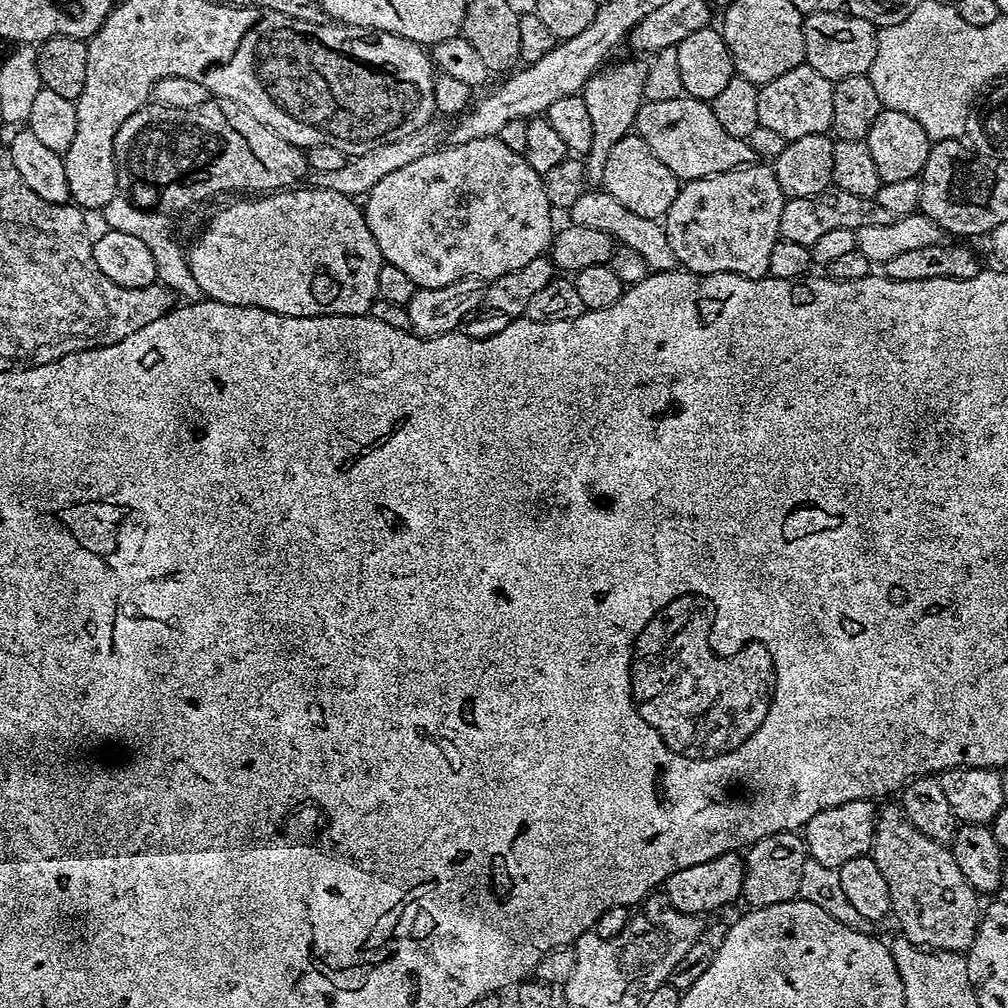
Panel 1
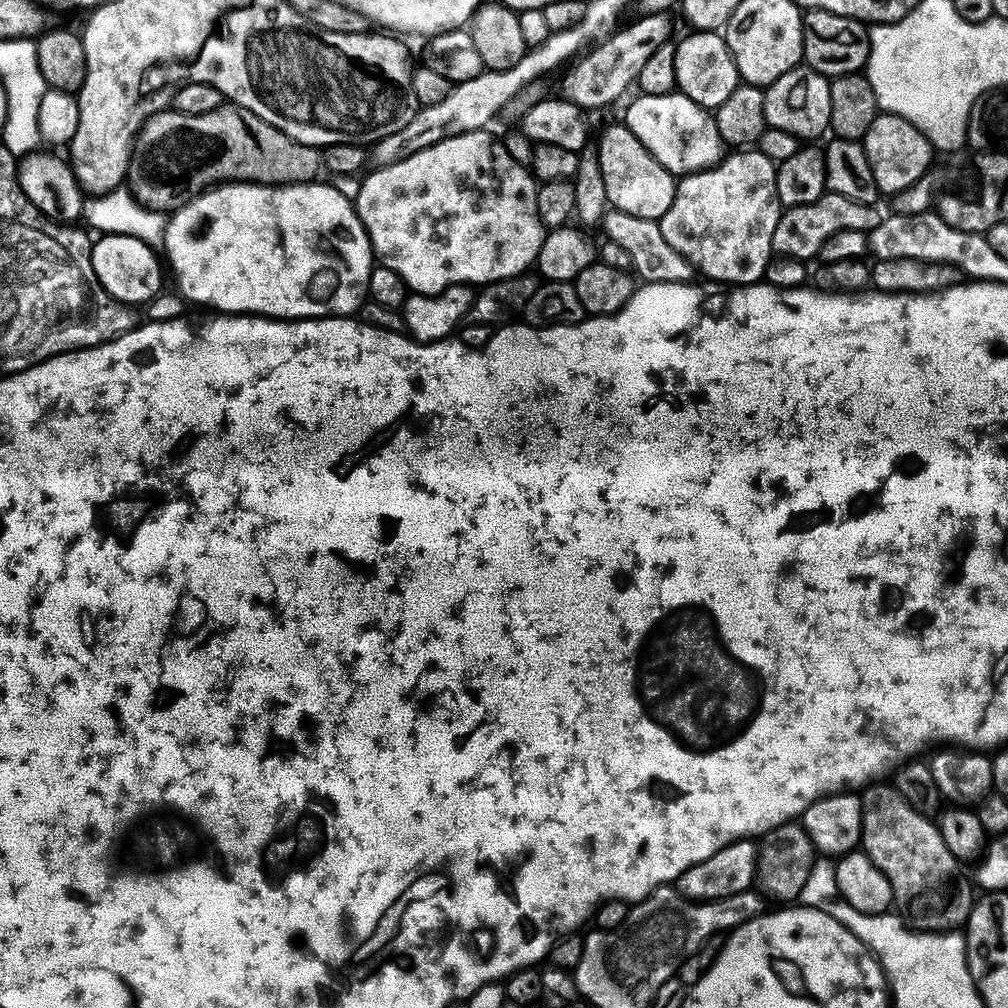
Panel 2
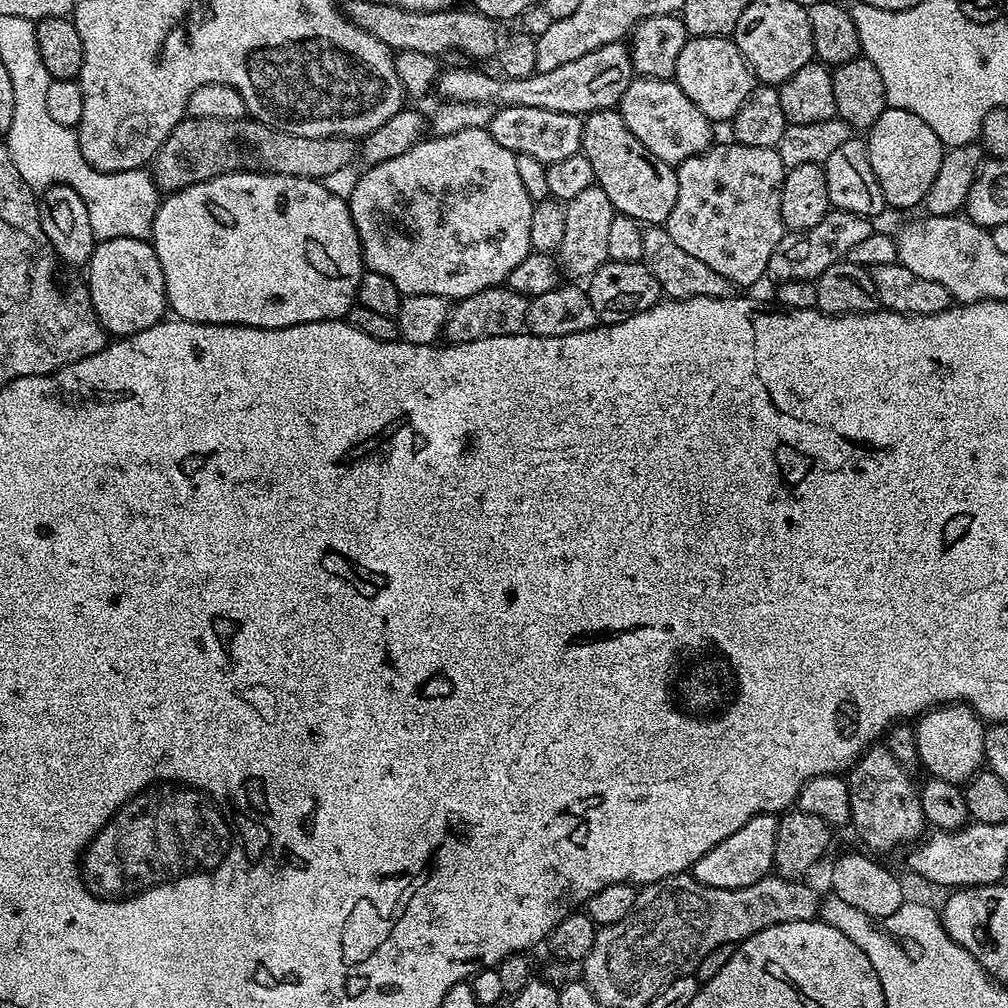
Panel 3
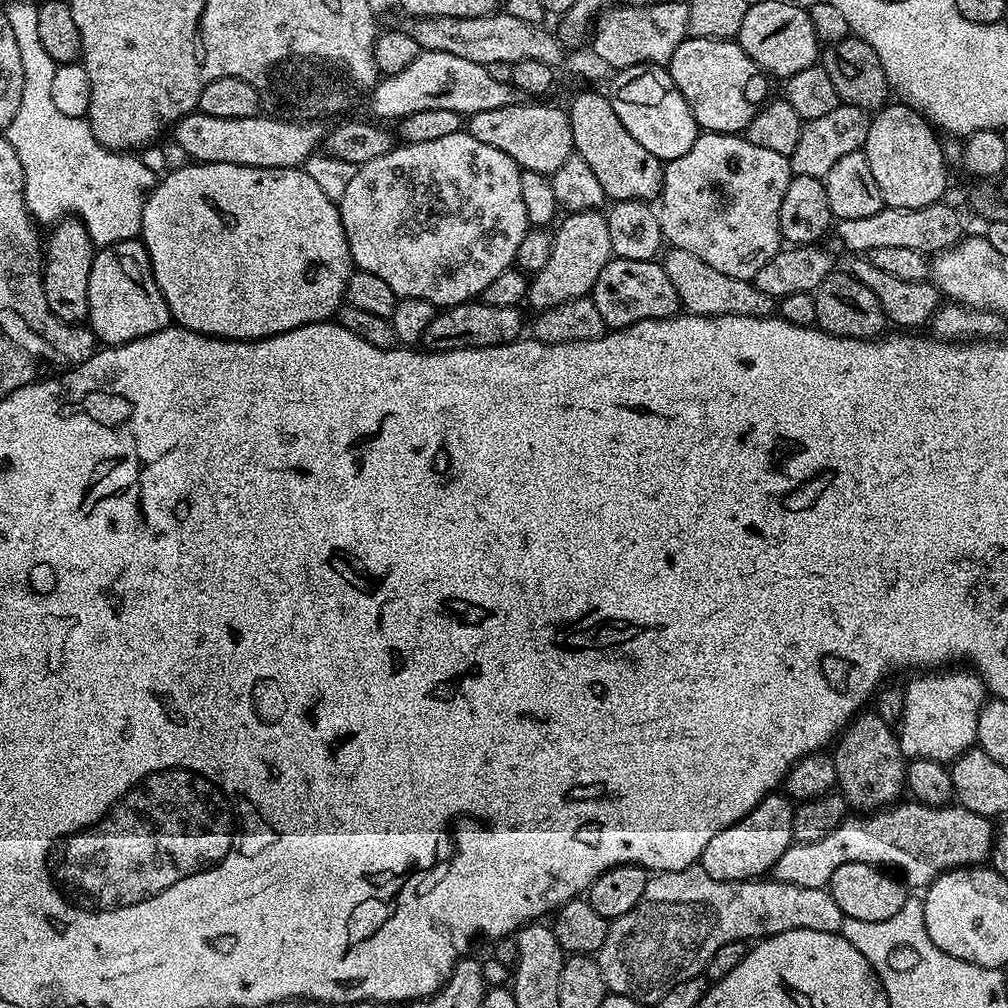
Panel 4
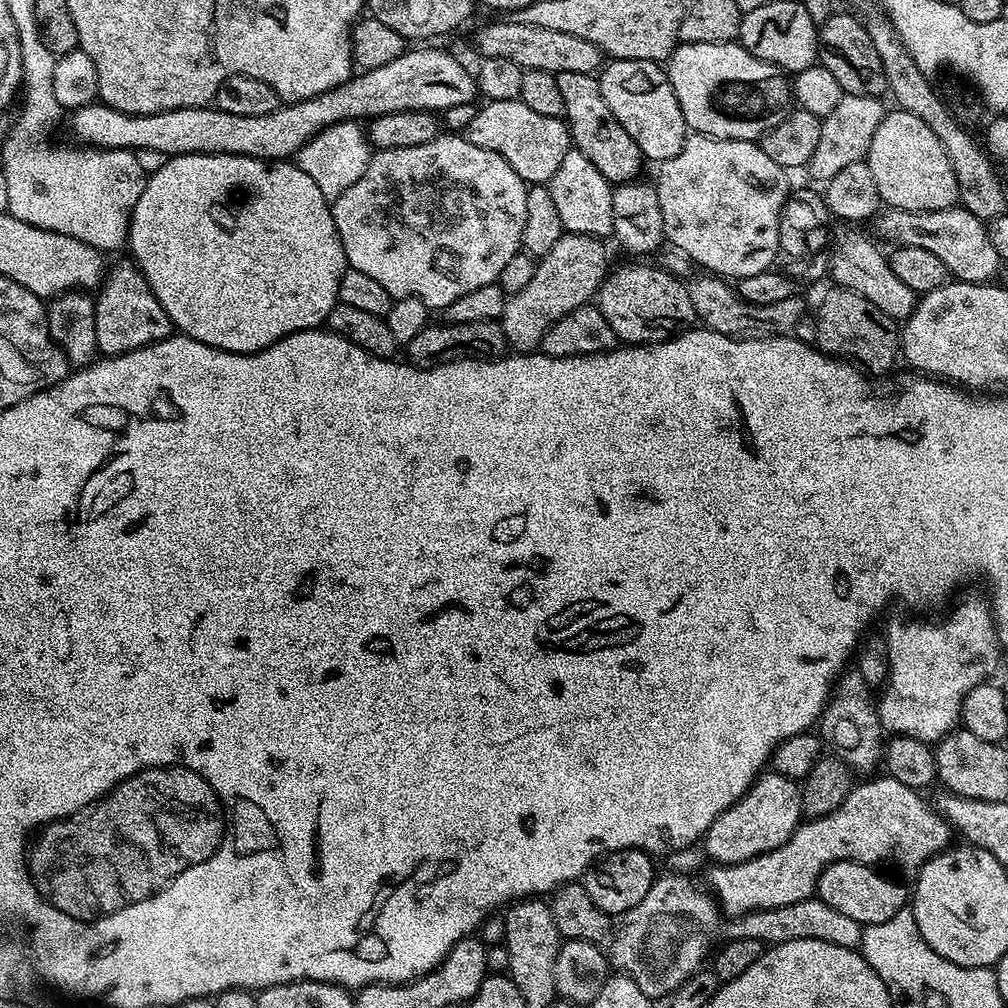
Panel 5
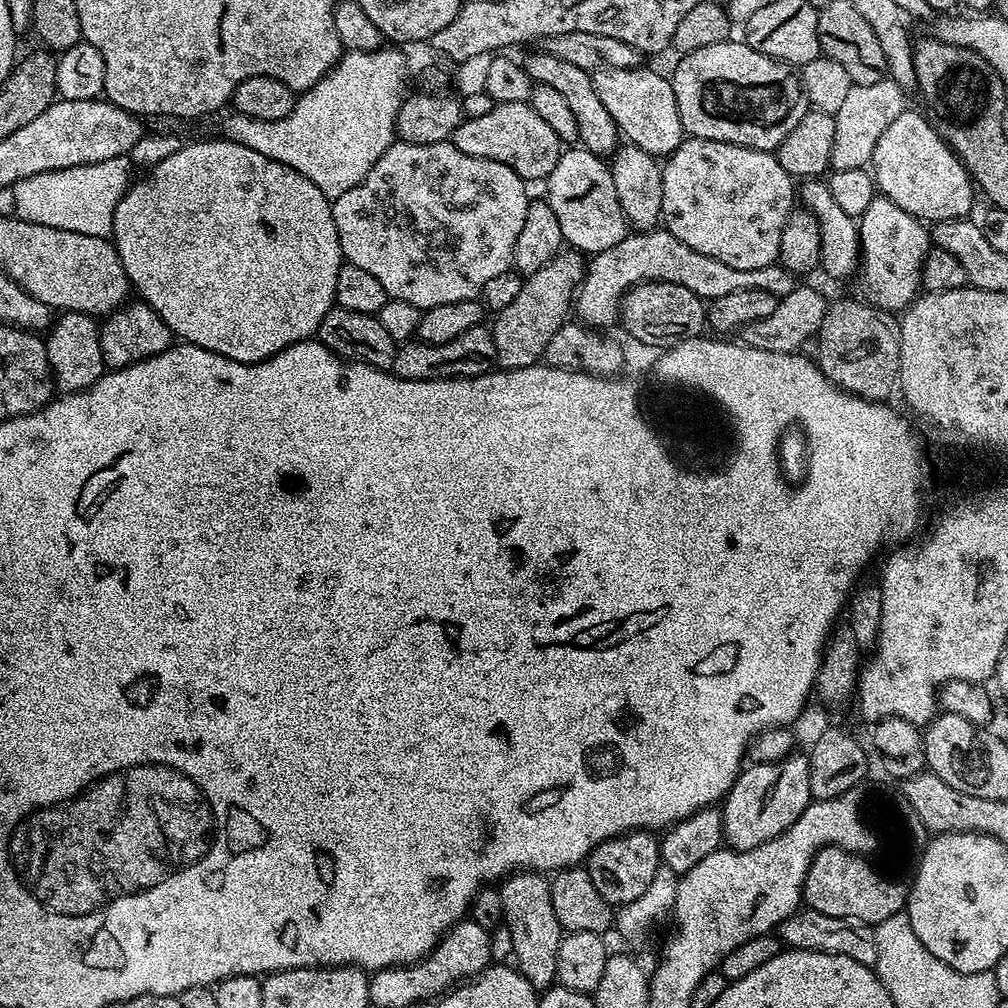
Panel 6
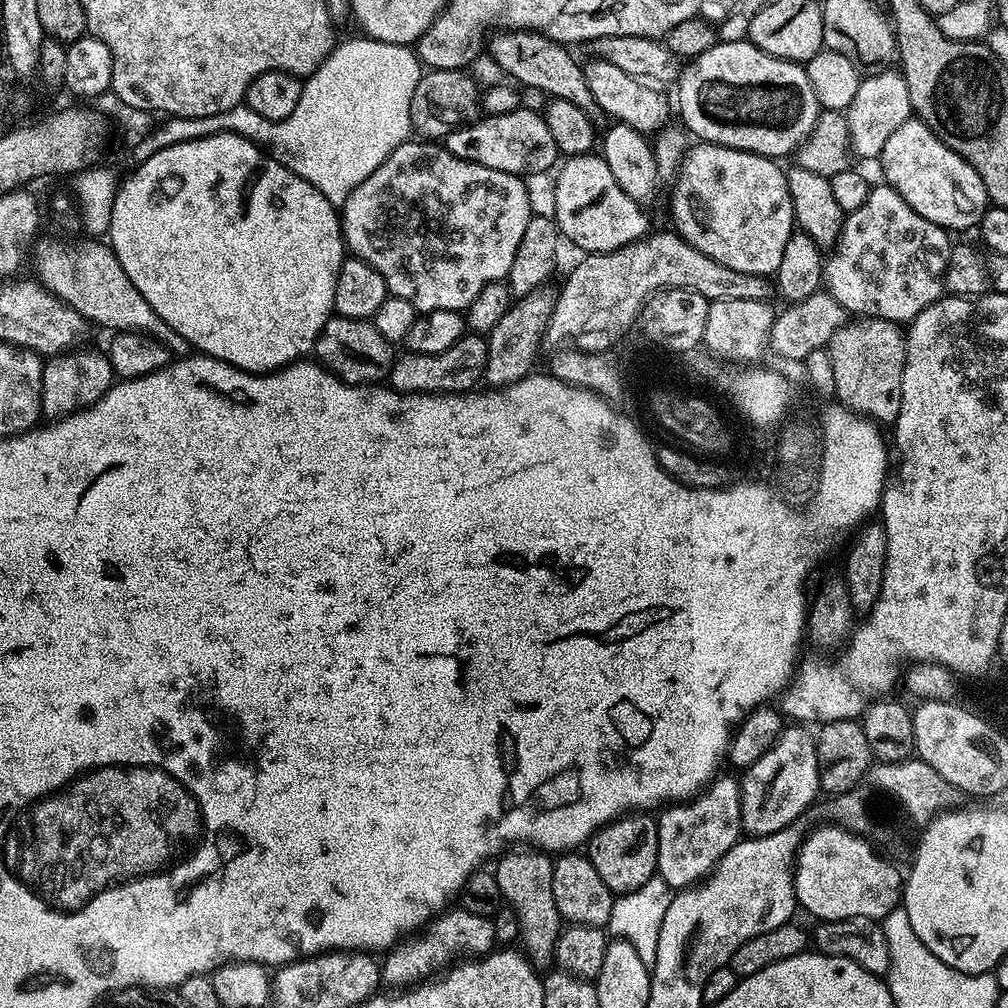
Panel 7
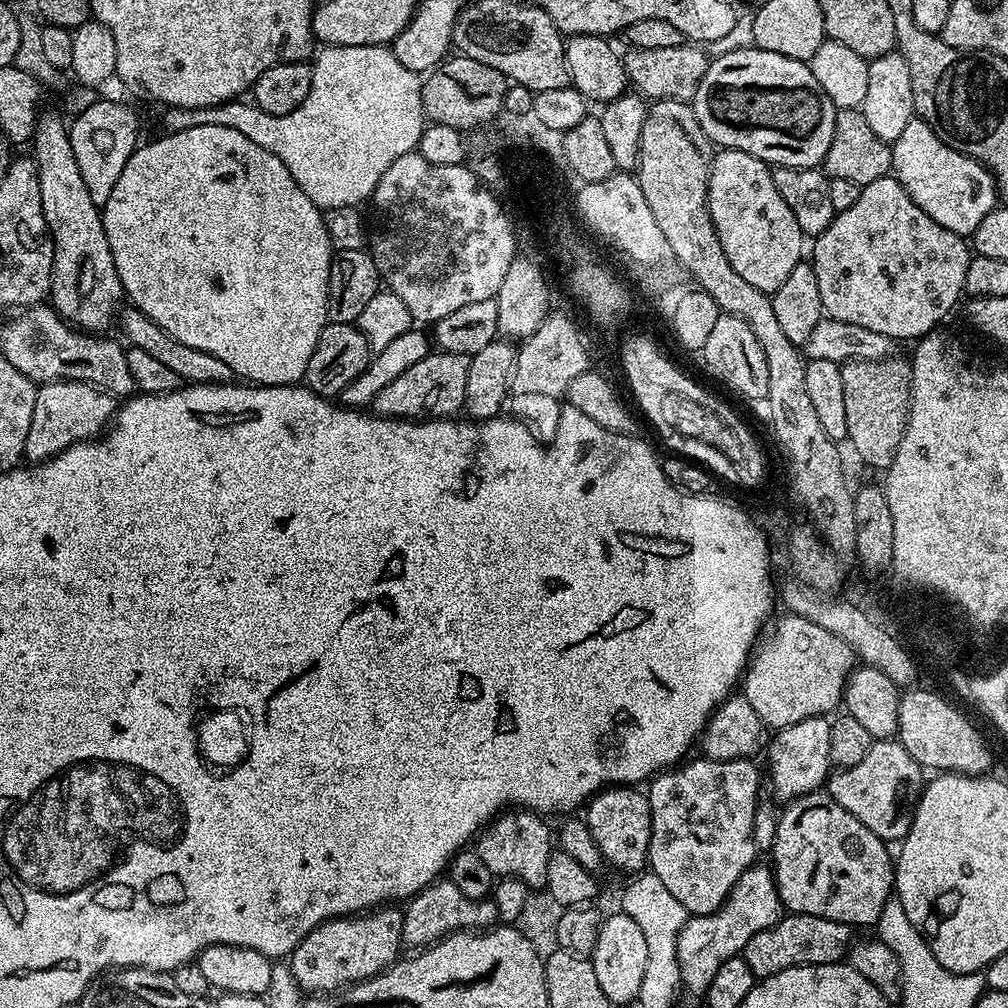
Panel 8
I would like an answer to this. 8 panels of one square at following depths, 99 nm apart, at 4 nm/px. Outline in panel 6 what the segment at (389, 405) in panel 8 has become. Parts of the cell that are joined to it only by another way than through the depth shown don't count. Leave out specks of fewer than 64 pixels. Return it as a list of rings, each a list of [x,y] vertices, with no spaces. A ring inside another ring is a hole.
[[[481,326],[466,330],[450,338],[450,342],[441,344],[425,344],[419,338],[401,343],[397,347],[391,371],[401,376],[403,380],[441,380],[451,376],[481,376],[484,372],[491,372],[496,367],[496,347],[492,329]]]

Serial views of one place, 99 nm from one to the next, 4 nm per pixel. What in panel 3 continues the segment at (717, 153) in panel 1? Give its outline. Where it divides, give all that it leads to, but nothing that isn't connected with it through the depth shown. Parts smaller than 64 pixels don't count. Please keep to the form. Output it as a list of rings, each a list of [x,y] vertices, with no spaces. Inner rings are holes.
[[[633,78],[626,94],[622,94],[618,110],[635,136],[667,164],[679,166],[686,158],[708,151],[713,143],[713,121],[708,120],[706,114],[702,114],[702,110],[690,102],[690,98],[686,98],[675,79]]]

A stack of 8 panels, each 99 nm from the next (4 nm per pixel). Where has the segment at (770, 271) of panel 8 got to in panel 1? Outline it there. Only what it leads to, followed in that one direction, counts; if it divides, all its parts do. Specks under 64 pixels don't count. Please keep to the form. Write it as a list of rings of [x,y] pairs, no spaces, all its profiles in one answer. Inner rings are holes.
[[[753,162],[743,168],[687,181],[662,221],[666,242],[670,242],[670,250],[674,250],[677,265],[700,276],[723,272],[742,274],[755,280],[767,276],[770,253],[780,240],[780,219],[785,199],[784,192],[778,186],[775,171],[764,162]]]

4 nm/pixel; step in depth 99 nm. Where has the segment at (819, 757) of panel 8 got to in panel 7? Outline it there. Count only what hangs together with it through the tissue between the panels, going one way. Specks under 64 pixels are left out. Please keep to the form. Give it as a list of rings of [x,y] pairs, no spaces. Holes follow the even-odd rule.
[[[804,726],[785,727],[775,746],[766,750],[766,754],[762,754],[762,758],[758,758],[758,762],[754,762],[743,773],[740,783],[743,831],[753,836],[765,836],[791,828],[820,795],[815,735]]]

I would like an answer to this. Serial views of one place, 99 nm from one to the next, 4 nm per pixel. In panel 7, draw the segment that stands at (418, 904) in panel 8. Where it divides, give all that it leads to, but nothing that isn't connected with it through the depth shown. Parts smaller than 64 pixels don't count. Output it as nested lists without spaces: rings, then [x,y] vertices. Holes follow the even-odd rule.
[[[452,906],[387,949],[385,956],[388,957],[383,957],[380,974],[385,985],[415,986],[447,969],[459,957],[456,956],[459,952],[468,952],[464,954],[479,958],[493,951],[496,943],[495,926],[491,919],[472,914],[461,906]]]

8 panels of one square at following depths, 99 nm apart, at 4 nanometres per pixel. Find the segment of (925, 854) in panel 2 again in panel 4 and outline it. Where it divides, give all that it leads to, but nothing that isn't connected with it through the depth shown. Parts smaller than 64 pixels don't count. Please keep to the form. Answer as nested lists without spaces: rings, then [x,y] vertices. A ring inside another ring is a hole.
[[[868,710],[857,716],[840,733],[835,741],[835,748],[836,752],[831,753],[831,758],[836,771],[838,791],[847,800],[849,809],[860,814],[871,814],[897,803],[905,795],[906,757],[900,751],[893,725],[882,722],[875,711]]]

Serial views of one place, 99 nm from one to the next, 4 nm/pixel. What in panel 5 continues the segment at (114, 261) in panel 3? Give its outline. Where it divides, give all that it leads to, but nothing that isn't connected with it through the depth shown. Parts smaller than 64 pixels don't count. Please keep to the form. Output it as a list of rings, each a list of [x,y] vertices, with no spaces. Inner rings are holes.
[[[125,258],[121,264],[116,264],[113,268],[111,265],[107,269],[94,299],[96,301],[94,314],[96,347],[104,356],[121,356],[173,335],[172,320],[131,259]]]

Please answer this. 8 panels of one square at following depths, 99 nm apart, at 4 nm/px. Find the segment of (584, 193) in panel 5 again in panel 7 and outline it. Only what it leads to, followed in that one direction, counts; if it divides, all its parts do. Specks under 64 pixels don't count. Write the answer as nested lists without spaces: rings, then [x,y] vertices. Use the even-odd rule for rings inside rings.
[[[603,155],[567,157],[559,165],[555,176],[556,189],[552,192],[552,200],[556,203],[556,227],[565,241],[568,239],[581,248],[581,253],[616,251],[646,236],[649,231],[647,214],[640,209],[643,207],[637,200],[630,198],[630,194],[618,186]]]

